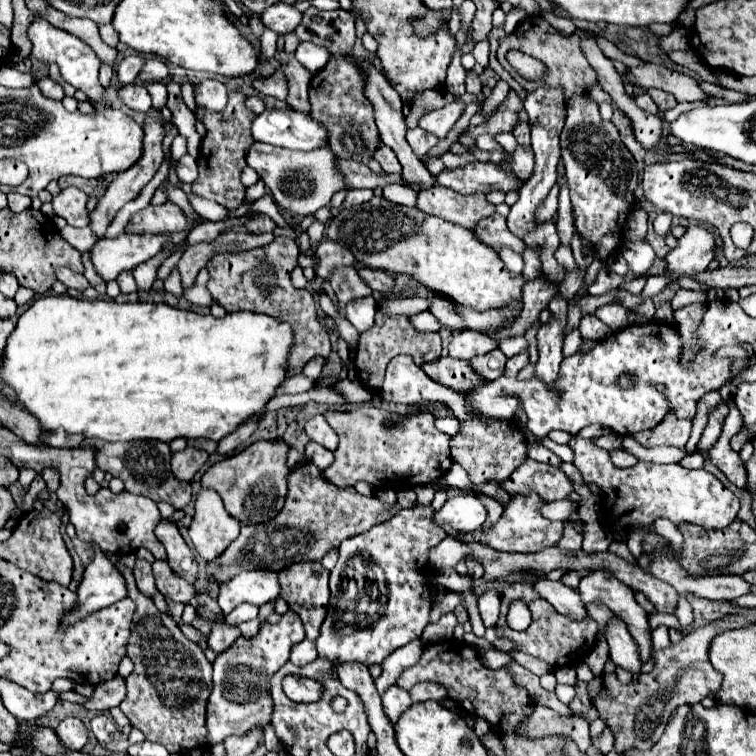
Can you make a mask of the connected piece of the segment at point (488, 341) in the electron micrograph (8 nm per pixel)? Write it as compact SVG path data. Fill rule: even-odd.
M461 330L451 338L451 342L447 346L447 352L449 352L451 358L471 360L473 356L487 354L487 352L491 352L495 348L497 348L497 342L491 336L471 332L471 330Z

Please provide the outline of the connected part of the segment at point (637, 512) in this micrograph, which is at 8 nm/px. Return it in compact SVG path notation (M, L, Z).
M571 438L569 446L575 452L573 464L581 470L585 484L593 482L601 488L607 508L605 524L611 530L653 524L659 516L669 518L675 526L693 522L703 528L727 528L737 518L739 498L707 470L687 470L679 464L653 462L637 462L631 468L617 468L613 466L609 452L597 448L591 440Z

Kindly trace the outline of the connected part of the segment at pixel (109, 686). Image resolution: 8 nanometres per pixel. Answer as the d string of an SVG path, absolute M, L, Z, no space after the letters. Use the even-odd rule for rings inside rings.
M115 676L111 678L109 682L103 682L103 684L97 684L93 696L89 698L89 702L85 704L85 708L89 710L109 710L113 706L119 706L125 698L125 680L123 676Z

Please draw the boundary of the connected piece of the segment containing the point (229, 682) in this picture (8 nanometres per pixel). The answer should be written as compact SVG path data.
M289 610L281 616L279 624L263 624L255 638L251 638L251 640L239 638L227 652L223 652L215 658L215 662L213 662L213 692L207 702L207 744L209 746L219 744L223 738L227 738L229 730L249 730L253 726L265 726L271 720L273 702L271 702L271 694L269 694L269 678L273 676L275 670L279 670L289 660L291 648L301 640L305 640L303 622L301 622L301 618L297 618L297 614L293 614L293 610Z

